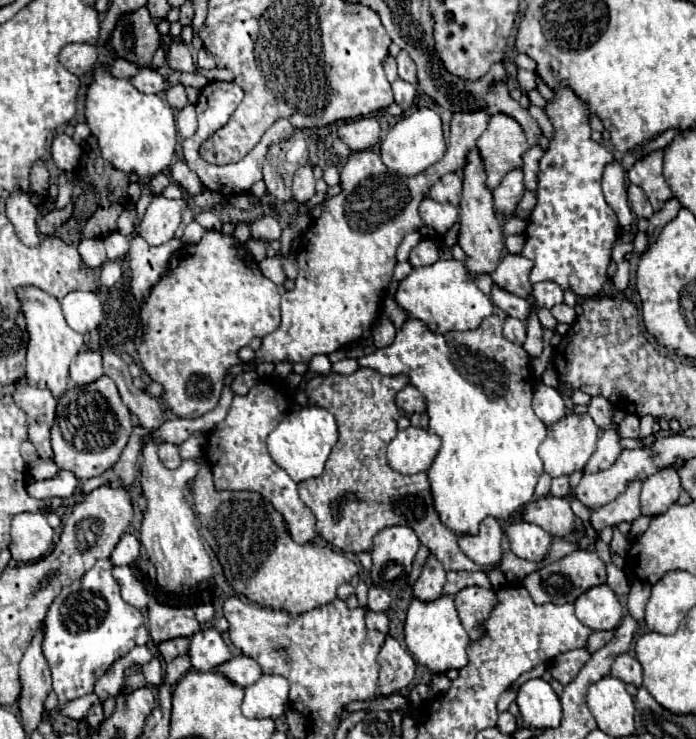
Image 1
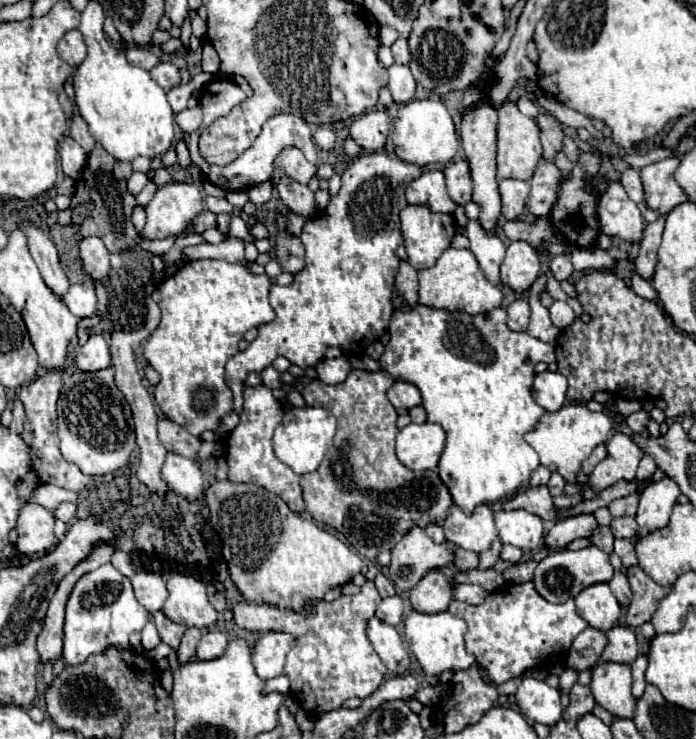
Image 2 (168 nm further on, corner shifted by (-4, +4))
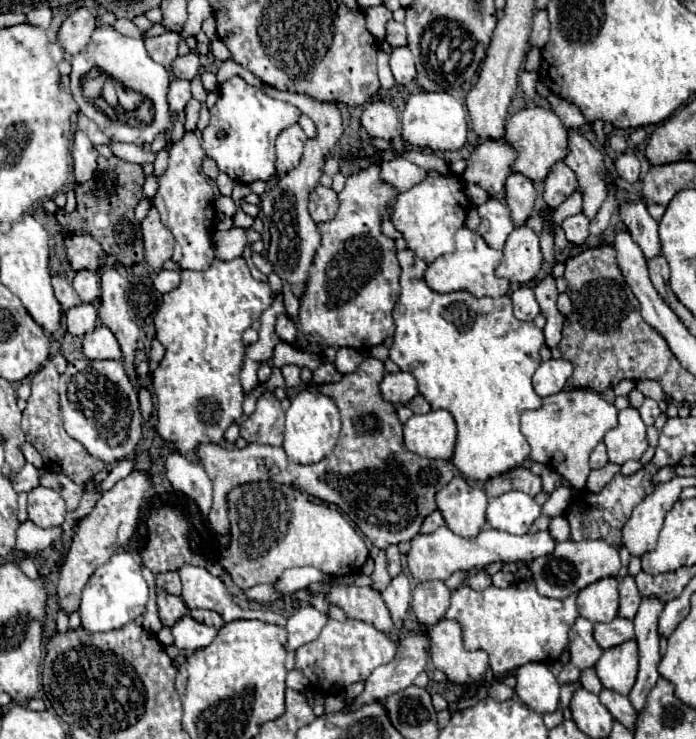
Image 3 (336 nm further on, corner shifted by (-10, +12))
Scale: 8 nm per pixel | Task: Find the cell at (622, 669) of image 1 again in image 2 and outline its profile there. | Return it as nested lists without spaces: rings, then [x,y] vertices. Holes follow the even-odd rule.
[[[614,626],[606,632],[606,638],[608,638],[608,644],[600,660],[632,664],[632,660],[638,656],[638,644],[636,644],[634,632],[628,626]]]

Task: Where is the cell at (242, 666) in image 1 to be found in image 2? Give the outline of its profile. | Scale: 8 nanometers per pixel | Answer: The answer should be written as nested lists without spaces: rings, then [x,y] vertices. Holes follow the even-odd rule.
[[[266,632],[254,644],[254,666],[262,680],[270,680],[282,674],[286,654],[296,644],[296,638],[286,632]]]

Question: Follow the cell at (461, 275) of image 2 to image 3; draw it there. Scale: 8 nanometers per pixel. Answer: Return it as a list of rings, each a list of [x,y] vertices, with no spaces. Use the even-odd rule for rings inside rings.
[[[460,228],[456,232],[456,250],[452,254],[444,254],[428,264],[424,280],[426,284],[440,294],[466,290],[476,298],[500,298],[508,292],[510,282],[504,278],[496,278],[496,264],[500,264],[500,250],[492,250],[478,232],[470,232],[468,228]]]

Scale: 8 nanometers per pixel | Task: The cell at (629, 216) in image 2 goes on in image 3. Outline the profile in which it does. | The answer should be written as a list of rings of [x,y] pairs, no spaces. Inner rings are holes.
[[[642,200],[622,202],[618,208],[620,222],[628,228],[632,240],[642,248],[646,258],[652,258],[660,252],[658,240],[658,222],[648,214],[648,208]]]

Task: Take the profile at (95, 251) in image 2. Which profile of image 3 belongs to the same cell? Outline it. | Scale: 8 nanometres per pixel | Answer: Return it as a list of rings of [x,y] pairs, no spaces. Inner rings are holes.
[[[68,236],[64,240],[66,250],[68,250],[68,260],[72,270],[86,270],[88,264],[94,264],[94,270],[102,270],[106,266],[108,252],[102,248],[98,240],[92,236]]]

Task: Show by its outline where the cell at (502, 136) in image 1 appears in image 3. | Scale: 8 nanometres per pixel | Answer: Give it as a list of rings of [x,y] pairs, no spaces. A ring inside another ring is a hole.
[[[540,106],[522,108],[516,114],[512,114],[506,120],[506,140],[516,150],[516,160],[512,164],[514,172],[524,174],[532,182],[542,182],[550,170],[550,166],[558,160],[562,160],[568,152],[568,128],[562,124],[562,120]]]

